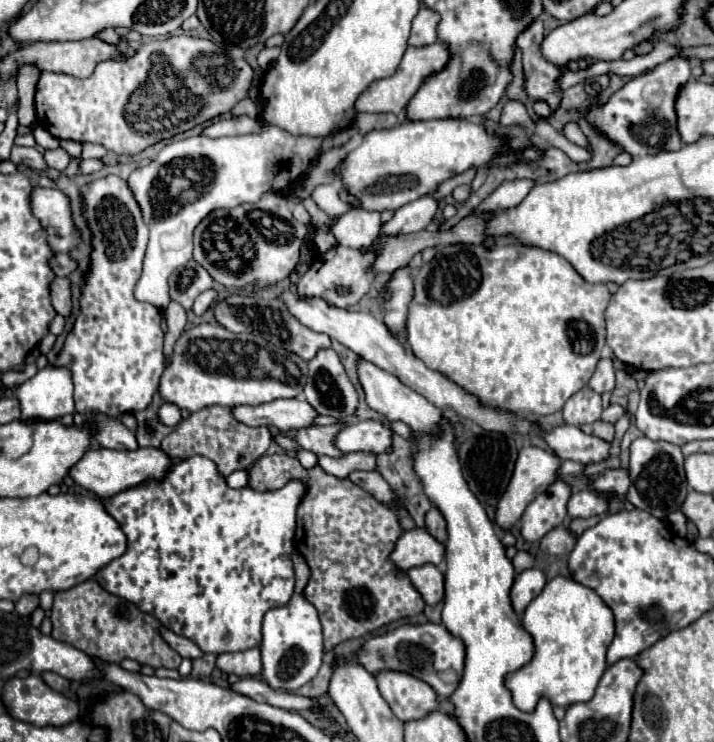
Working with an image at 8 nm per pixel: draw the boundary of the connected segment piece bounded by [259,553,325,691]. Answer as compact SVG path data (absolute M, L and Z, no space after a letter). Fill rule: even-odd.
M293 553L293 567L295 567L295 593L293 597L279 607L273 607L263 617L263 643L261 643L261 679L271 689L281 691L295 691L303 687L307 681L311 681L323 659L323 635L321 635L321 623L317 609L303 597L303 589L309 581L309 565L299 553Z

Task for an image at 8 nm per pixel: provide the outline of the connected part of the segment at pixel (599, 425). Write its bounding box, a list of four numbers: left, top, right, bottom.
[591,421,615,443]

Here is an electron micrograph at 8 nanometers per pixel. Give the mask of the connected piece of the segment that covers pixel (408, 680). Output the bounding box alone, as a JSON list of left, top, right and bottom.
[375,671,437,721]

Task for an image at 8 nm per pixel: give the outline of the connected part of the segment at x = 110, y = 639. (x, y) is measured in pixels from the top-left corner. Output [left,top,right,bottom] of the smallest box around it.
[51,579,181,669]

